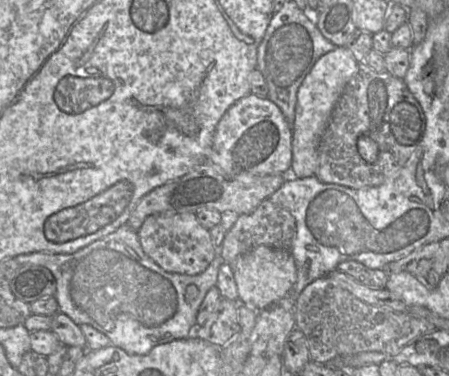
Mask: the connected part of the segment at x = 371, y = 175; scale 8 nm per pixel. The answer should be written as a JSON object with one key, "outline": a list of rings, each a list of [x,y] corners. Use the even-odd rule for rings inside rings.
{"outline":[[[392,49],[386,53],[387,72],[376,72],[367,64],[346,84],[336,102],[318,148],[314,171],[321,182],[350,188],[370,188],[396,178],[411,155],[418,149],[426,129],[426,114],[408,89],[403,78],[410,64],[410,52]],[[359,138],[369,138],[377,145],[374,162],[363,160],[357,149]]]}

